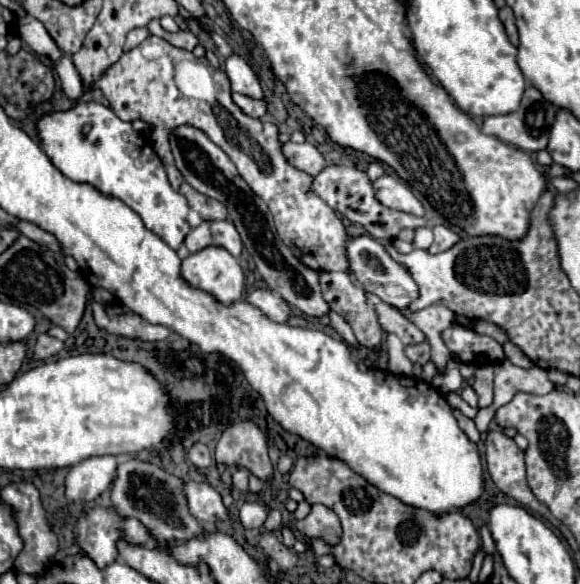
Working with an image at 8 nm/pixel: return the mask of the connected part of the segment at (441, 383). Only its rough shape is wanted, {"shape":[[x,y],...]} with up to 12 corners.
{"shape":[[450,360],[442,376],[432,378],[442,394],[460,392],[460,362]]}

